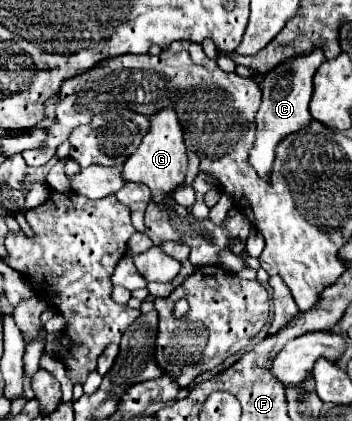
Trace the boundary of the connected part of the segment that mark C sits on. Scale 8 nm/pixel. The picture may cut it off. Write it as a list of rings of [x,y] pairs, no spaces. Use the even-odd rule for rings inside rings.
[[[316,49],[314,53],[310,53],[310,57],[296,57],[294,61],[286,61],[286,65],[278,65],[278,69],[274,69],[274,73],[266,73],[266,77],[260,83],[262,105],[256,113],[256,141],[250,149],[248,159],[258,177],[262,177],[264,181],[270,181],[272,163],[276,159],[276,145],[284,137],[304,129],[312,121],[308,111],[308,103],[312,97],[312,77],[322,65],[322,61],[324,57]]]

